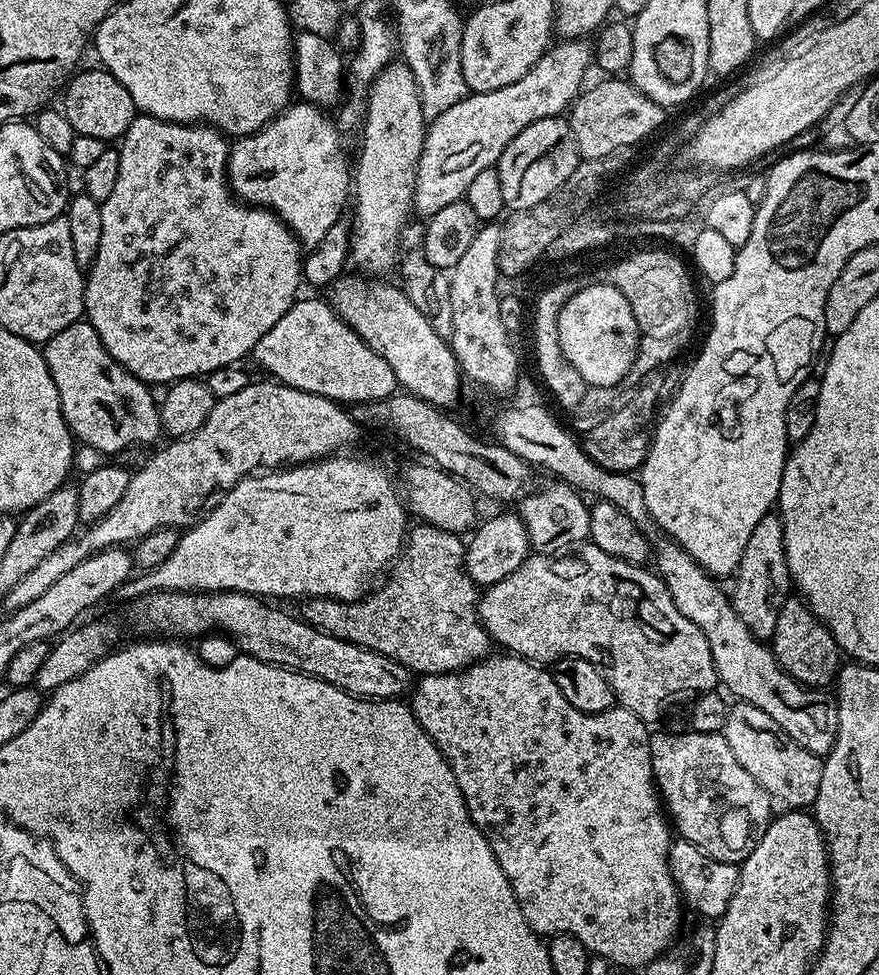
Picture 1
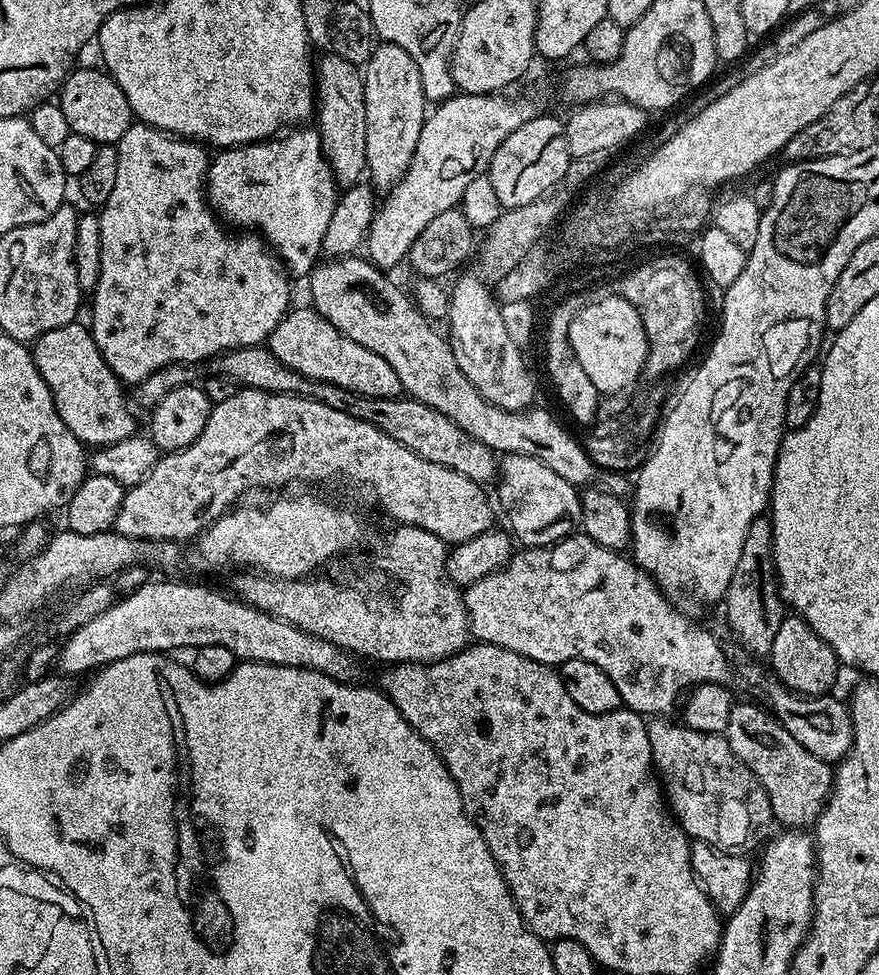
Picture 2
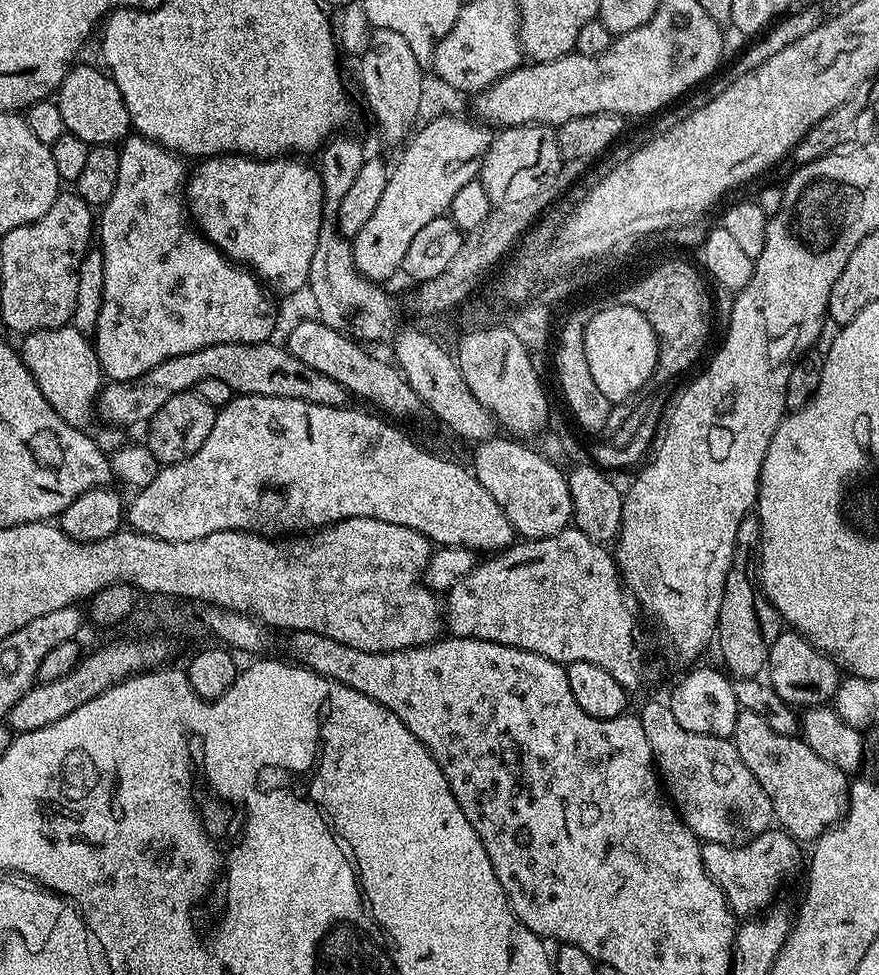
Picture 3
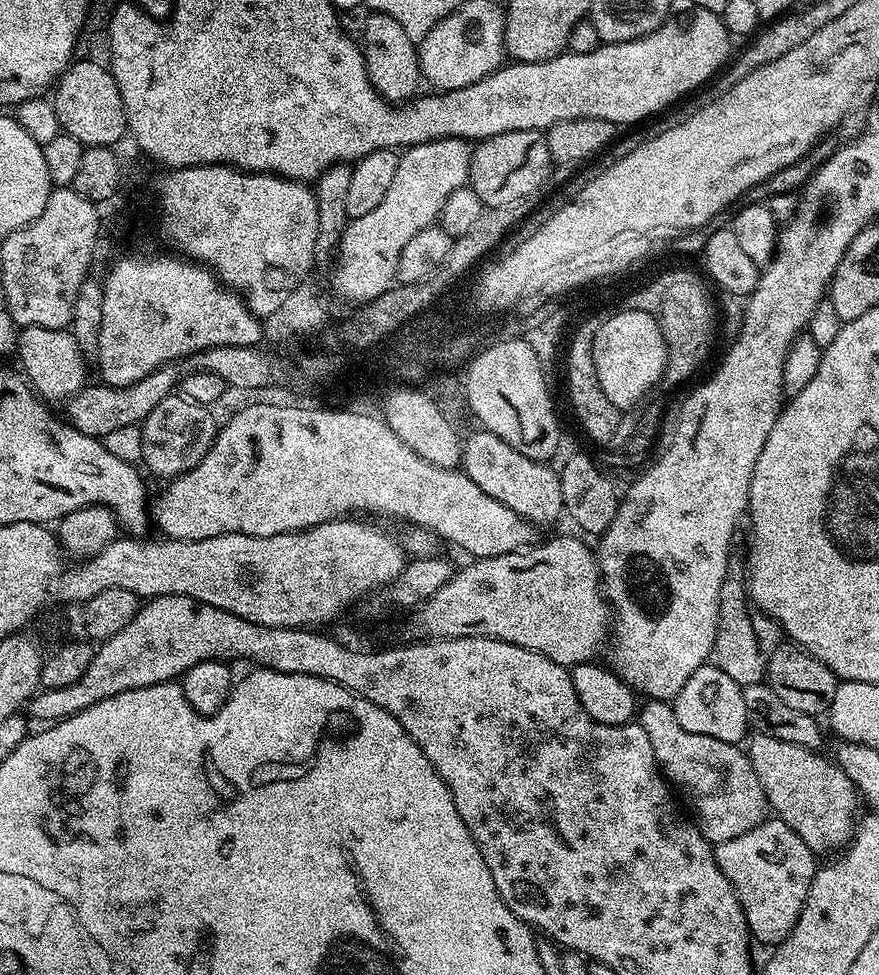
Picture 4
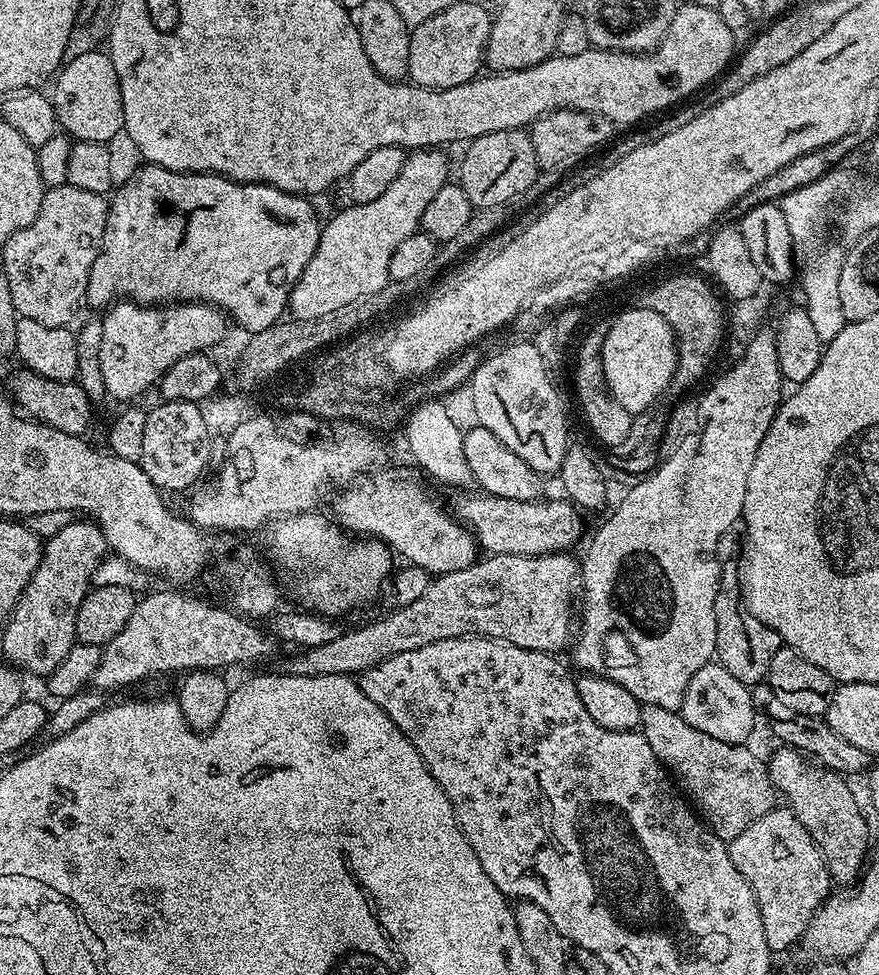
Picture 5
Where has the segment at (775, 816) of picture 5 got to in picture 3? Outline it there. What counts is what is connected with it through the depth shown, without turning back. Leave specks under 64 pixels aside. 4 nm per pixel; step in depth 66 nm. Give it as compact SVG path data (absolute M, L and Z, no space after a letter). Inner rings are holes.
M769 830L755 836L748 844L729 846L727 844L701 843L700 853L704 869L720 887L726 902L737 918L751 918L767 909L773 903L780 883L787 876L801 871L801 845L783 830Z

